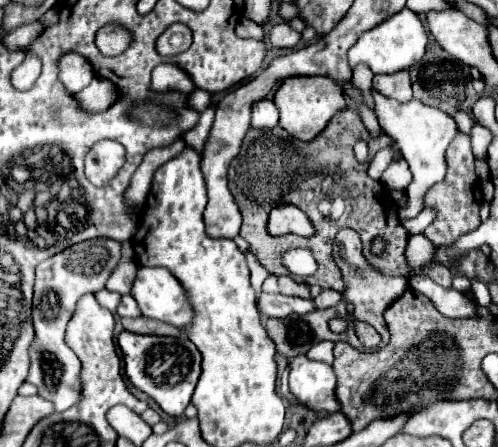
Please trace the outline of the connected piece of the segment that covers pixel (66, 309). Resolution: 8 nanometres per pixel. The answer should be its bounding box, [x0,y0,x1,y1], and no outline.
[26,238,120,412]

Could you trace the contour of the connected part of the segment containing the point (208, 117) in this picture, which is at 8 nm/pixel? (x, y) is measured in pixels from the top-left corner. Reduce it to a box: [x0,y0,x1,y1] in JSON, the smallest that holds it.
[199,106,215,156]

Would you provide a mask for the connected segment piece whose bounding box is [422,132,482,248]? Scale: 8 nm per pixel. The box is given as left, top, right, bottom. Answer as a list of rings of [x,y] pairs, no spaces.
[[[458,132],[454,140],[450,142],[446,150],[446,160],[448,160],[448,176],[446,180],[433,185],[424,197],[424,208],[436,210],[434,222],[422,232],[436,248],[450,246],[454,244],[460,236],[466,232],[472,232],[480,226],[480,204],[482,204],[482,194],[480,194],[480,180],[474,172],[474,156],[470,148],[470,136],[464,132]]]

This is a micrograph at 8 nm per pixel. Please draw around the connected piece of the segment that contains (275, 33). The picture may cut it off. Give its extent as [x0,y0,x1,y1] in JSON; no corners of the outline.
[270,22,300,48]

